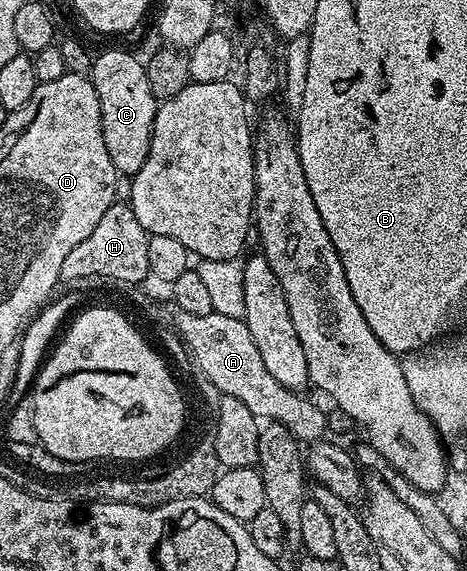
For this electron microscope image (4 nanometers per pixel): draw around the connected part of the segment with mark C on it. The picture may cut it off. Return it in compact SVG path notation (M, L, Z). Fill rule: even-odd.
M110 48L94 56L89 78L92 86L96 86L96 94L100 94L100 114L108 158L112 158L112 166L116 166L118 174L134 177L148 158L152 126L159 106L159 101L152 94L152 86L148 86L146 65L122 48Z

